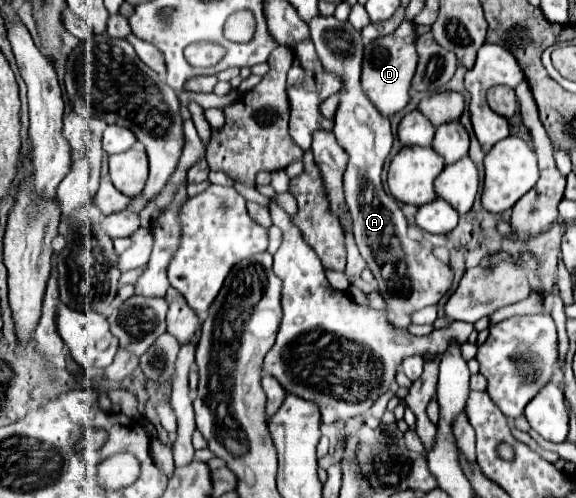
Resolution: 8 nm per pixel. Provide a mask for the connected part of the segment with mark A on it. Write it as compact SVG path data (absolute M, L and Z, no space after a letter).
M316 16L310 22L310 34L314 48L318 50L318 58L322 58L322 68L330 70L330 74L338 74L342 78L340 106L334 116L334 136L338 144L348 152L350 162L344 172L344 194L346 204L354 222L354 238L360 248L362 258L370 266L374 278L378 280L378 288L386 300L388 320L402 328L410 326L410 314L424 308L436 306L440 298L450 290L454 272L450 266L440 262L430 250L424 250L420 244L412 242L406 236L408 222L394 198L390 198L382 188L382 166L392 148L392 130L390 120L374 108L374 104L366 98L366 92L360 84L362 72L362 34L352 28L350 22L340 22L334 16Z

